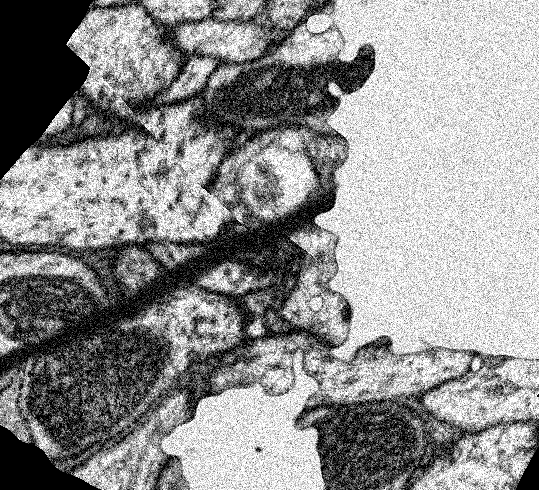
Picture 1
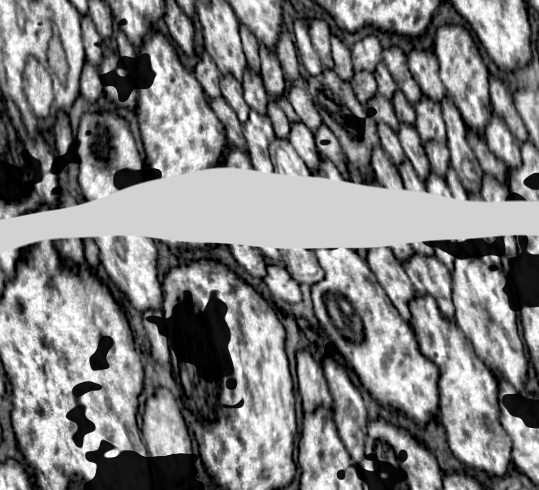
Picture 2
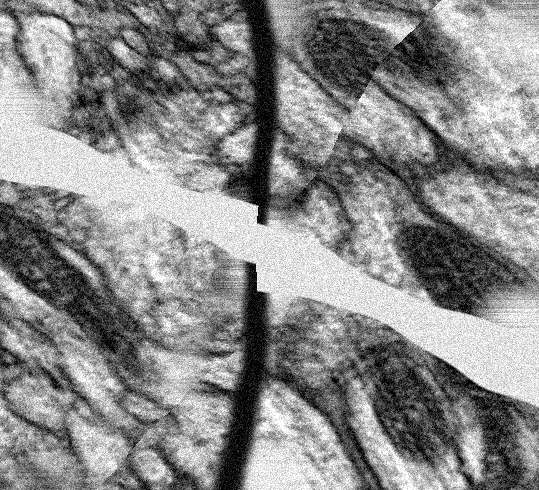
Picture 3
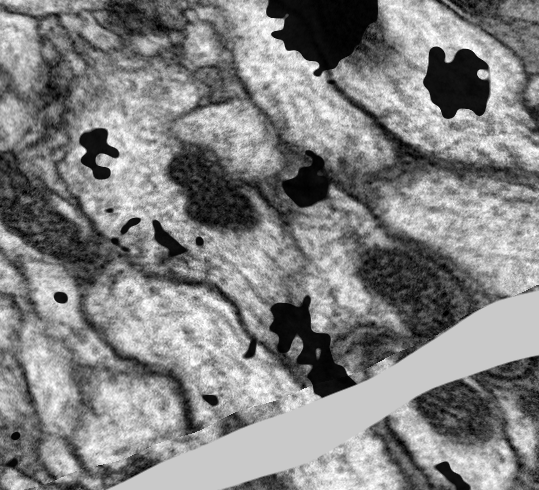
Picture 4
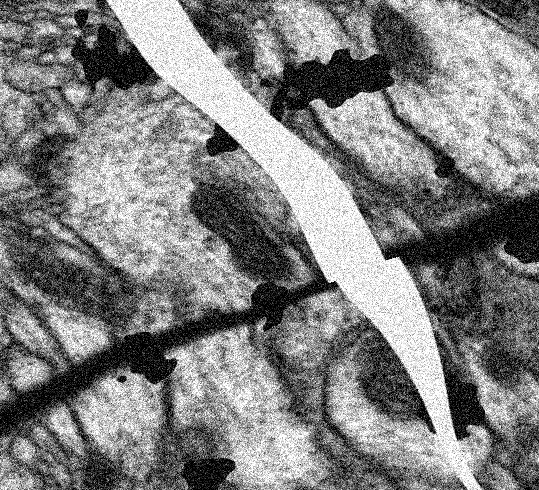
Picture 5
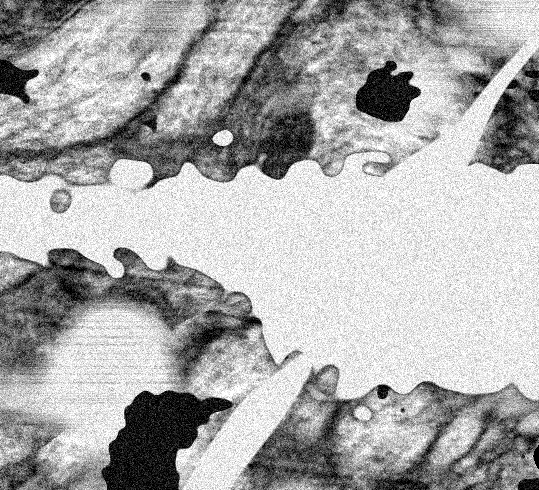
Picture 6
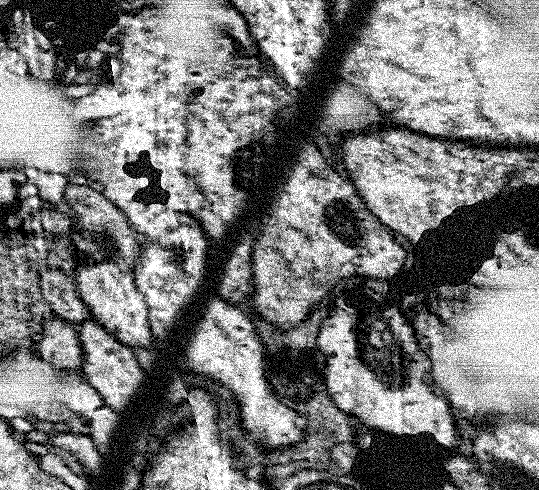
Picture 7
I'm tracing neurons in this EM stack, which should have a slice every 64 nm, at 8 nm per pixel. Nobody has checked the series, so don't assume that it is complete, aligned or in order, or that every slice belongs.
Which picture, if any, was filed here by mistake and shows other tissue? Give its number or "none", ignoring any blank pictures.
2

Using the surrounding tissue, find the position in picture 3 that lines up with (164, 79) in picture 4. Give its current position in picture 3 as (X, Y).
(196, 100)

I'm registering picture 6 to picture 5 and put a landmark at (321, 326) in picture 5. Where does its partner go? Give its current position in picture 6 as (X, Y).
(187, 292)

